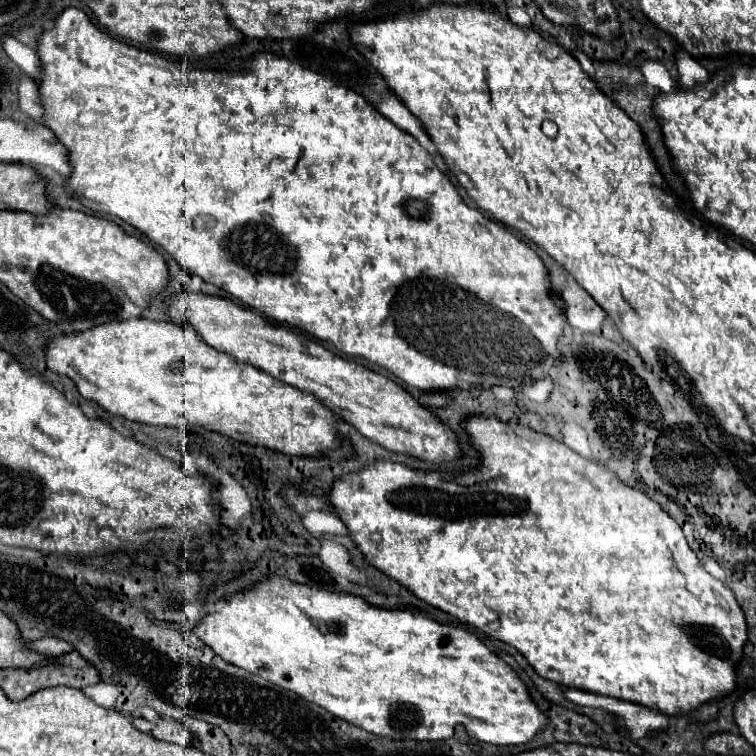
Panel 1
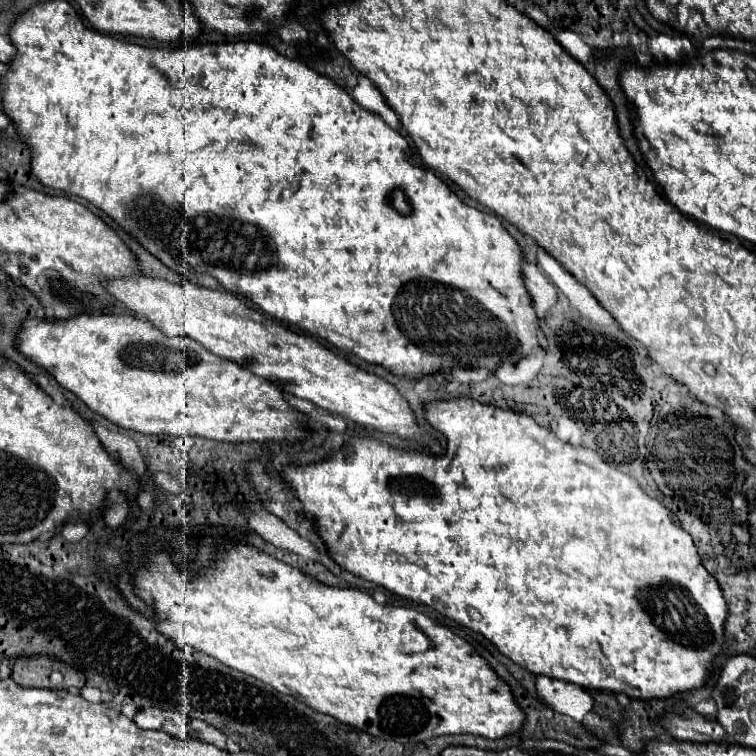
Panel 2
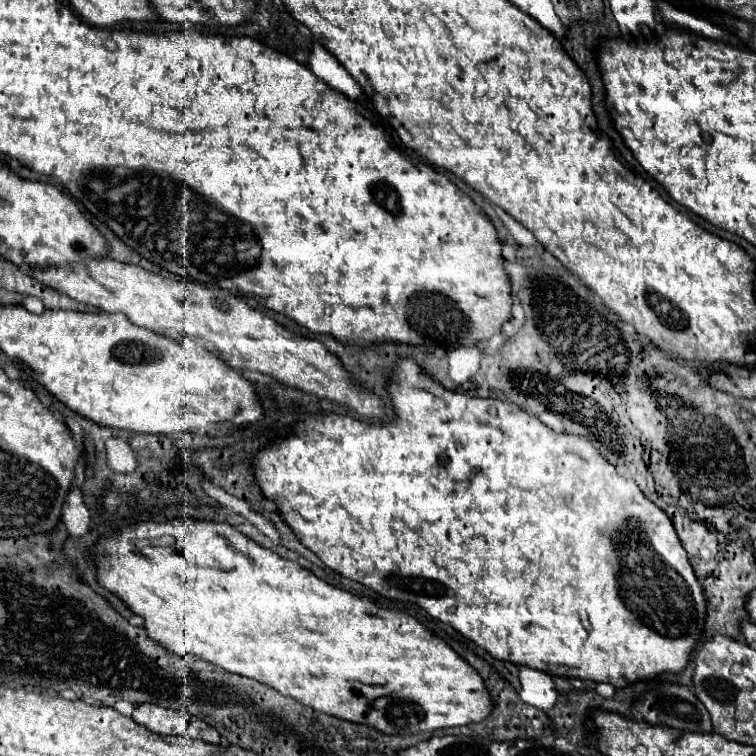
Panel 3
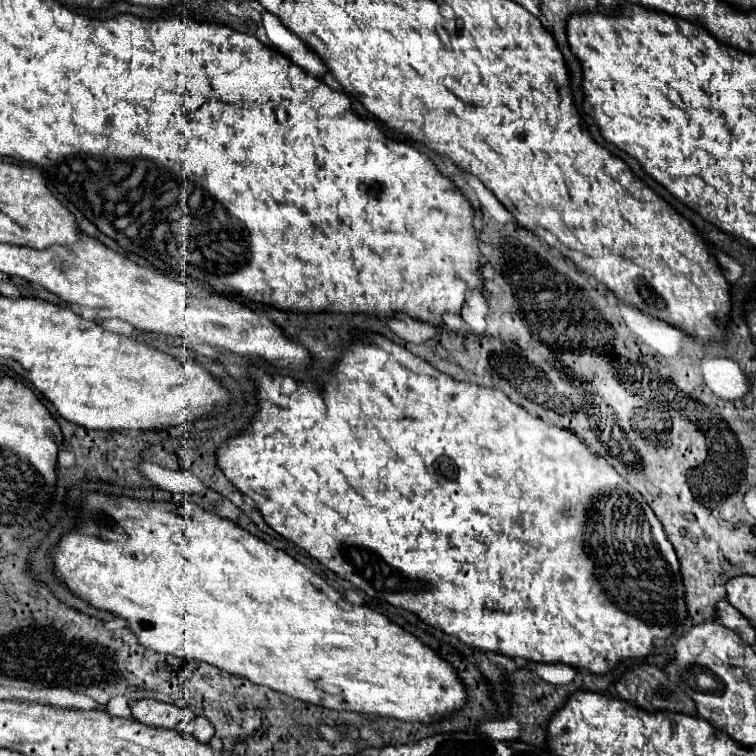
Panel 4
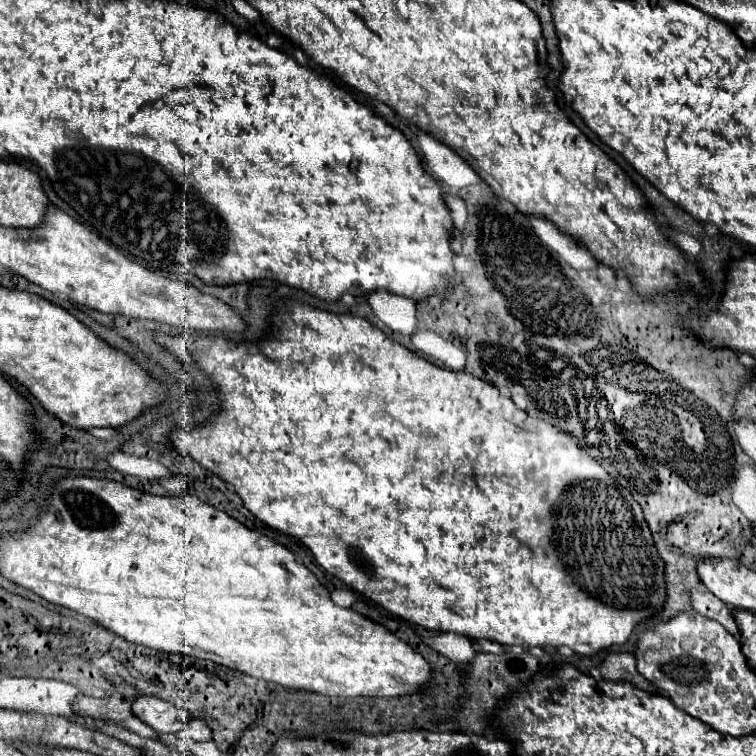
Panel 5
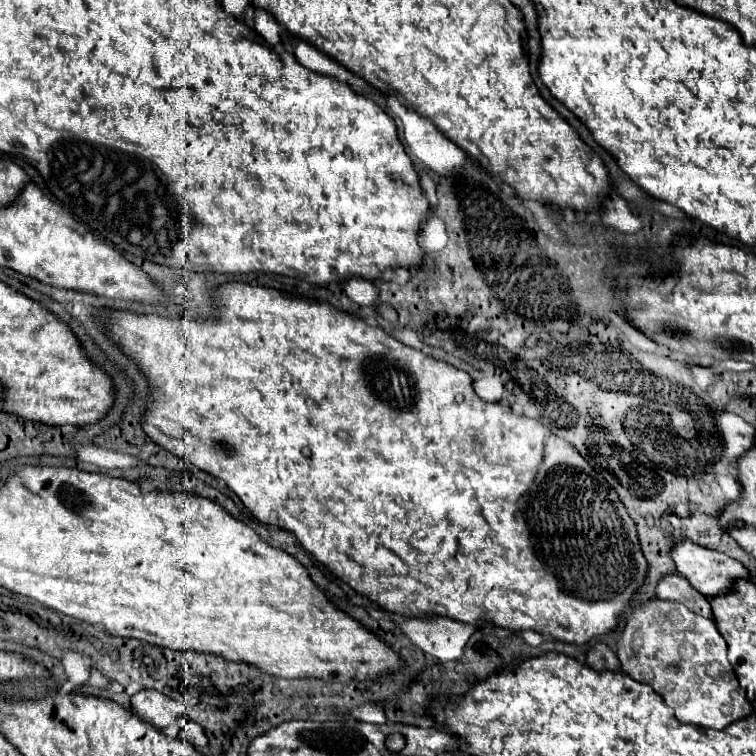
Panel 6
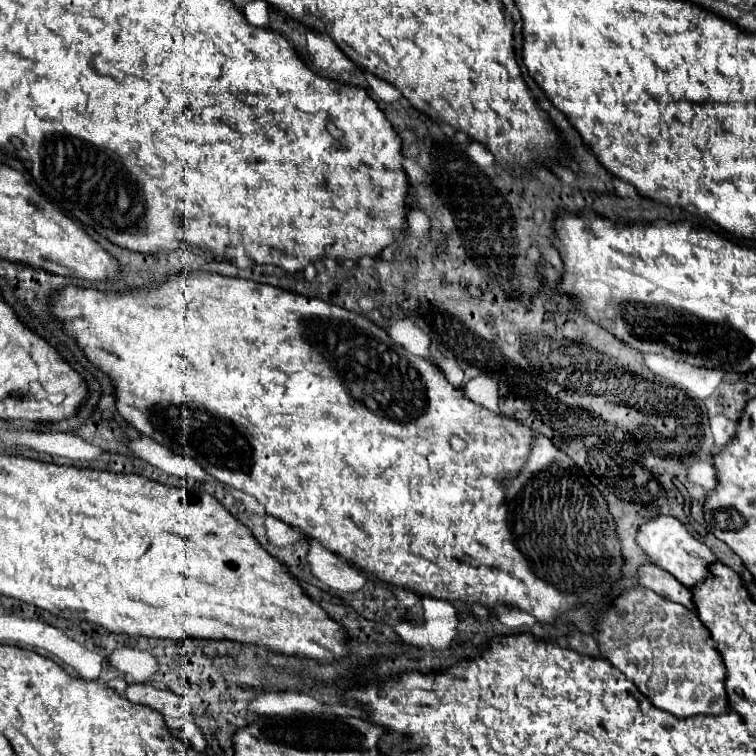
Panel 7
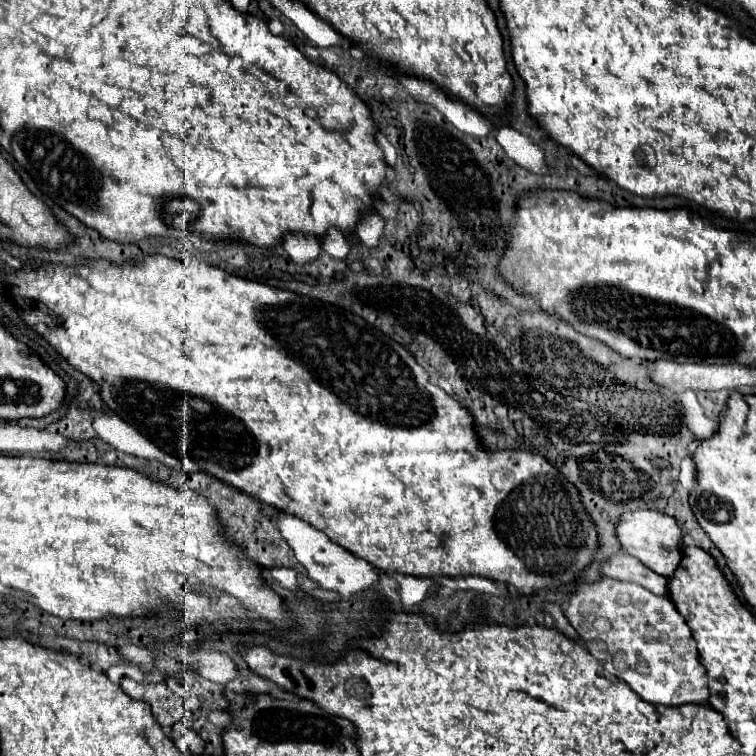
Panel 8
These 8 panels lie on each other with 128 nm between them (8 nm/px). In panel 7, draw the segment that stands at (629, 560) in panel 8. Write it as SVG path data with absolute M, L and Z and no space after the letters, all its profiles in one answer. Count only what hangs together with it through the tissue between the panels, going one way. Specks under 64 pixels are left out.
M646 564L640 568L640 586L644 588L650 588L654 590L656 594L672 600L672 602L678 602L678 604L684 604L686 608L690 610L696 610L694 608L694 602L692 602L692 592L690 588L684 588L684 584L680 584L672 574L664 572L662 568L658 568L656 564Z

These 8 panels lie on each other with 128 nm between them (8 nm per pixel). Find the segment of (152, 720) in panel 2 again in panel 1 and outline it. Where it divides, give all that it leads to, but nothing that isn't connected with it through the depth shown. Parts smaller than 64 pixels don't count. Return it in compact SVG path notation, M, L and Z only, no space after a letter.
M136 718L134 720L134 728L150 734L156 740L162 742L172 742L178 746L190 746L192 744L192 736L186 728L186 724L180 724L176 720L158 720L158 722L148 722L144 718Z

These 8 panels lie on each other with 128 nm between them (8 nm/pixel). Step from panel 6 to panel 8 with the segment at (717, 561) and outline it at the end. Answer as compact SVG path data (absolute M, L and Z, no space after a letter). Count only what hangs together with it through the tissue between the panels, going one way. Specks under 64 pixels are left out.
M658 510L626 512L616 526L616 534L624 552L636 556L644 566L652 568L654 572L660 572L662 576L672 576L682 564L684 530L678 526L678 522L672 516L664 512Z

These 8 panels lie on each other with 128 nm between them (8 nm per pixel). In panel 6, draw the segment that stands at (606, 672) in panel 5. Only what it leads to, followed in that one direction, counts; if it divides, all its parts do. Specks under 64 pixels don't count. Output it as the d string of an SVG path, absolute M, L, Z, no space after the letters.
M596 644L594 648L588 650L586 654L586 660L588 660L588 666L592 670L610 670L610 672L616 672L620 670L620 660L616 656L614 650L610 650L606 644Z

